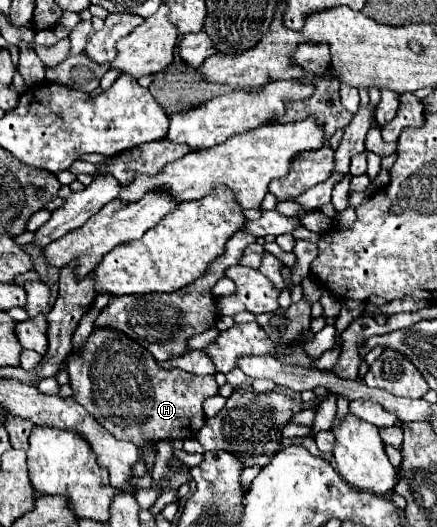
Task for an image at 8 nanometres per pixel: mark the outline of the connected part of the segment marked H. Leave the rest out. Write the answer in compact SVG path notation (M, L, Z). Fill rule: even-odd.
M95 329L83 345L81 355L71 353L67 357L67 373L75 391L75 401L81 403L117 439L131 441L137 447L163 439L195 437L205 425L205 413L201 405L207 397L217 395L219 389L213 375L193 375L183 369L159 369L157 361L147 349L141 349L135 341L115 329Z

